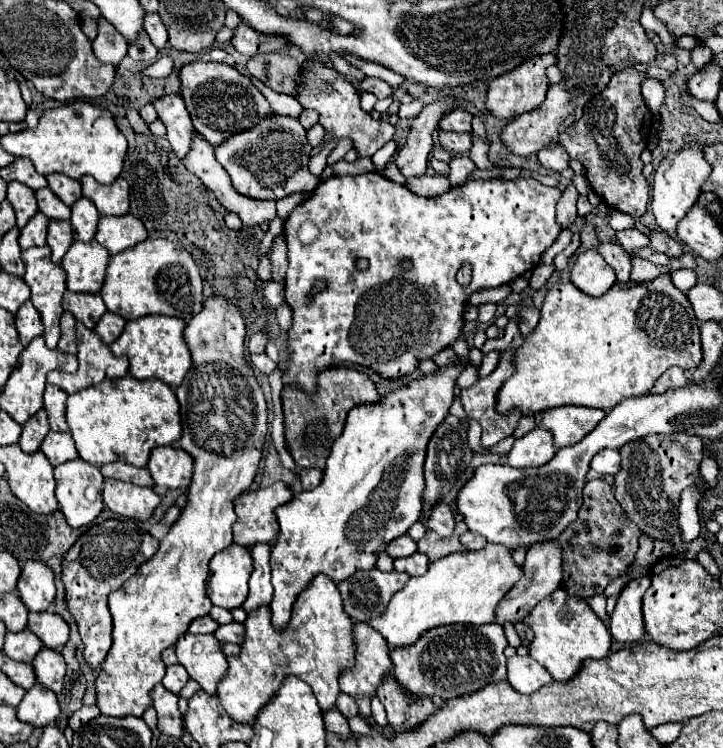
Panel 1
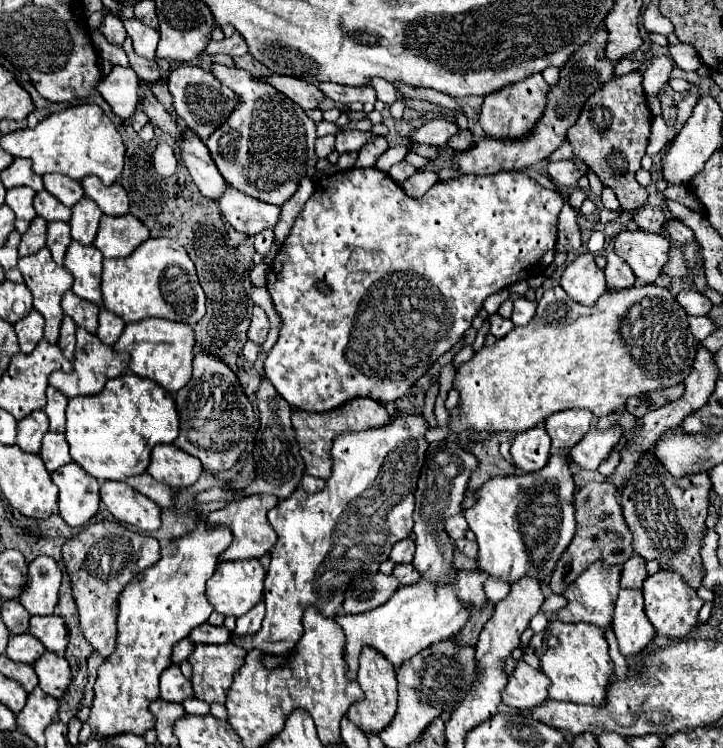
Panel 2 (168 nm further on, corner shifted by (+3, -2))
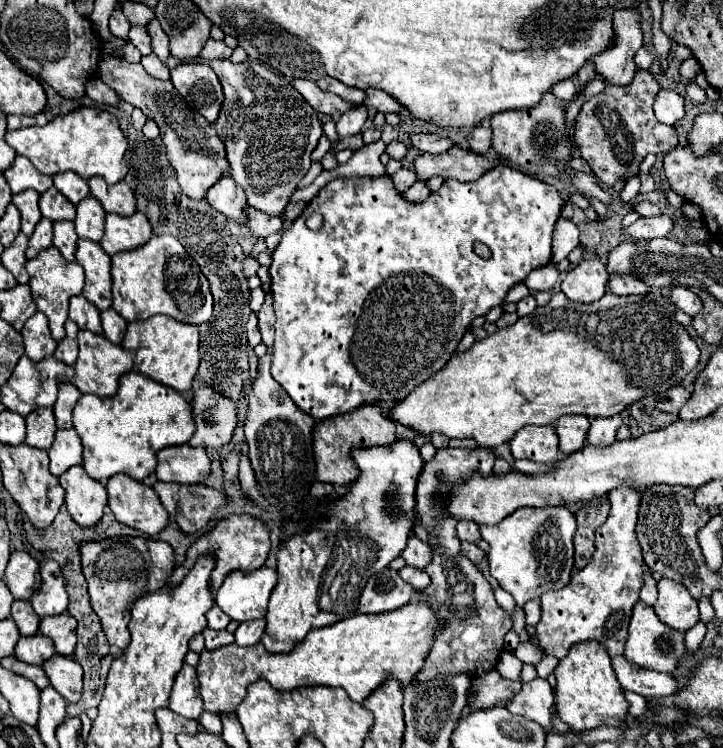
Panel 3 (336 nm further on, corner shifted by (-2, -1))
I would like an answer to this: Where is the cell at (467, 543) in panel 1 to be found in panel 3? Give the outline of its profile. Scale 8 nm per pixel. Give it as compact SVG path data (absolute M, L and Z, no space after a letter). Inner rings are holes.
M461 542L461 548L463 548L463 554L471 560L471 562L479 562L485 558L485 552L477 546L477 544L469 544L469 542Z

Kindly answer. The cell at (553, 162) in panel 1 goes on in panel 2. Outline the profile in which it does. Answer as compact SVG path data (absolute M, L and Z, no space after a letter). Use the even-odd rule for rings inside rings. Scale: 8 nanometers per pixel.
M556 161L556 163L548 163L548 175L558 185L576 187L578 179L582 177L582 171L574 161Z

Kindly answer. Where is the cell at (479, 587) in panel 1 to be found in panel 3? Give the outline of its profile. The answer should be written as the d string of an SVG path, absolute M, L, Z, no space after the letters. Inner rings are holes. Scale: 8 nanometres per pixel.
M413 592L413 600L397 612L383 612L381 616L355 614L337 624L317 628L287 654L269 654L261 644L247 648L229 644L217 650L203 650L197 664L203 708L215 714L235 712L237 704L245 698L247 686L261 678L273 688L287 692L313 684L339 686L353 702L363 702L387 678L397 678L407 686L413 676L417 676L433 646L437 624L441 624L439 612L433 612L433 608L421 600L421 592Z

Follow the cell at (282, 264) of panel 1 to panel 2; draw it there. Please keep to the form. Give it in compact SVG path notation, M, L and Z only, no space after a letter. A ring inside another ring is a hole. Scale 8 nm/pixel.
M228 187L228 193L218 201L222 215L226 221L240 233L253 236L277 224L281 208L246 197L244 193L236 193L236 189Z

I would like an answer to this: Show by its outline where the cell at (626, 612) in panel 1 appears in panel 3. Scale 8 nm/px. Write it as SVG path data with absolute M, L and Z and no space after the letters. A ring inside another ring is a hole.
M637 602L633 606L633 616L629 622L629 638L625 644L625 658L641 668L651 668L657 672L673 672L679 664L679 658L685 654L685 642L683 632L677 632L669 626L665 626L651 606L645 602Z

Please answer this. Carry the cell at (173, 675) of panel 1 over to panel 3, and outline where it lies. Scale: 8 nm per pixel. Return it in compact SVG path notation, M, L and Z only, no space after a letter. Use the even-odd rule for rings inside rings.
M183 664L179 674L175 676L171 698L169 698L169 708L185 718L199 718L203 712L201 696L197 692L197 674L195 668L189 664Z

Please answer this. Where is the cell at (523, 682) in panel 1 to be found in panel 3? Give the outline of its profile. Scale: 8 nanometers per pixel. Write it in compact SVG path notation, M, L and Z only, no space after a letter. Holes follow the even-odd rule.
M535 678L525 682L521 690L507 702L507 710L527 720L541 724L547 732L551 732L551 706L553 706L553 688L545 678Z

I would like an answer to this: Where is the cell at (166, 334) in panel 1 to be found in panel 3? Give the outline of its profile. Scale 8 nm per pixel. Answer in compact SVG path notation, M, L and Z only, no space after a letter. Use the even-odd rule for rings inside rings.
M151 316L147 320L131 322L121 342L125 350L135 350L135 364L141 374L165 384L177 392L187 392L199 368L199 328L193 324L177 322L169 316Z

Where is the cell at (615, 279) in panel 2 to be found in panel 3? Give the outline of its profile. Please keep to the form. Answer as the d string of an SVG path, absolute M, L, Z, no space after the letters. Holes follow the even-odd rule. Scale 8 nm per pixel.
M611 276L609 290L617 296L627 296L627 294L647 294L651 288L645 282L637 280L635 276Z

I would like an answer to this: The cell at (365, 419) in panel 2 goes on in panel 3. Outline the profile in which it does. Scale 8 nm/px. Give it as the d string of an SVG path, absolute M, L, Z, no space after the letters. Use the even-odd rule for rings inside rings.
M363 404L353 412L321 420L313 428L313 452L317 464L317 480L329 484L349 484L359 476L357 466L351 460L351 450L355 446L377 446L395 442L395 422L383 412L381 406Z

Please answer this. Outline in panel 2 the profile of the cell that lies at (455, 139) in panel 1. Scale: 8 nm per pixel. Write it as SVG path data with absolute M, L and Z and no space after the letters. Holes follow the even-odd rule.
M458 131L450 141L448 145L454 149L454 151L468 151L472 145L474 145L474 137L470 131Z

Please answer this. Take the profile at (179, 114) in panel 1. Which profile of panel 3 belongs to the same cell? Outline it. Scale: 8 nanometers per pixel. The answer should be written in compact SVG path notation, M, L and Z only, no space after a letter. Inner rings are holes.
M223 176L221 182L217 182L213 188L209 188L207 192L207 202L219 210L221 214L225 214L229 220L241 222L245 224L245 216L243 216L243 208L247 204L245 192L241 186L237 186L231 176Z

